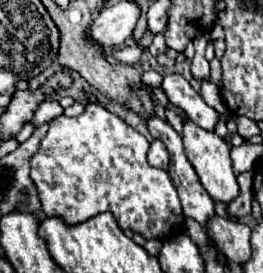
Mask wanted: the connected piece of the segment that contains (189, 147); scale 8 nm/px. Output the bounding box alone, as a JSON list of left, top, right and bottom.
[184,120,240,204]

